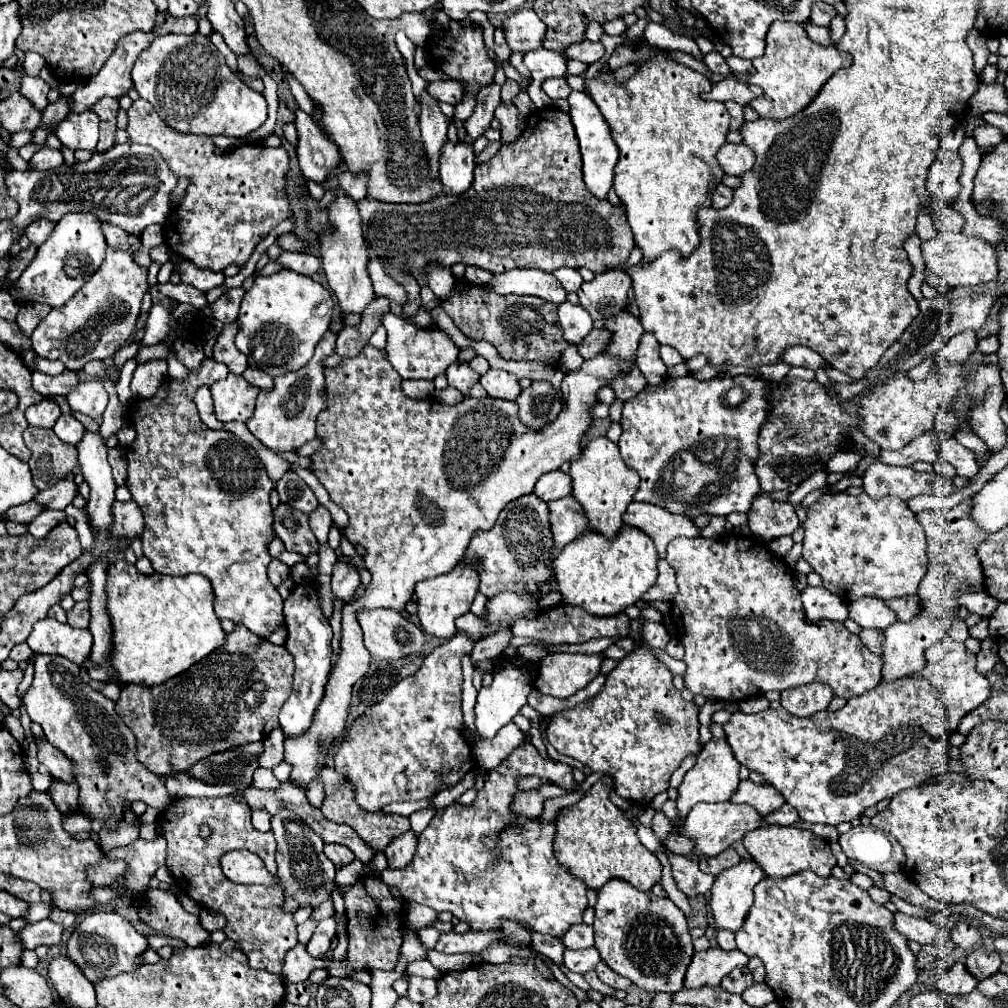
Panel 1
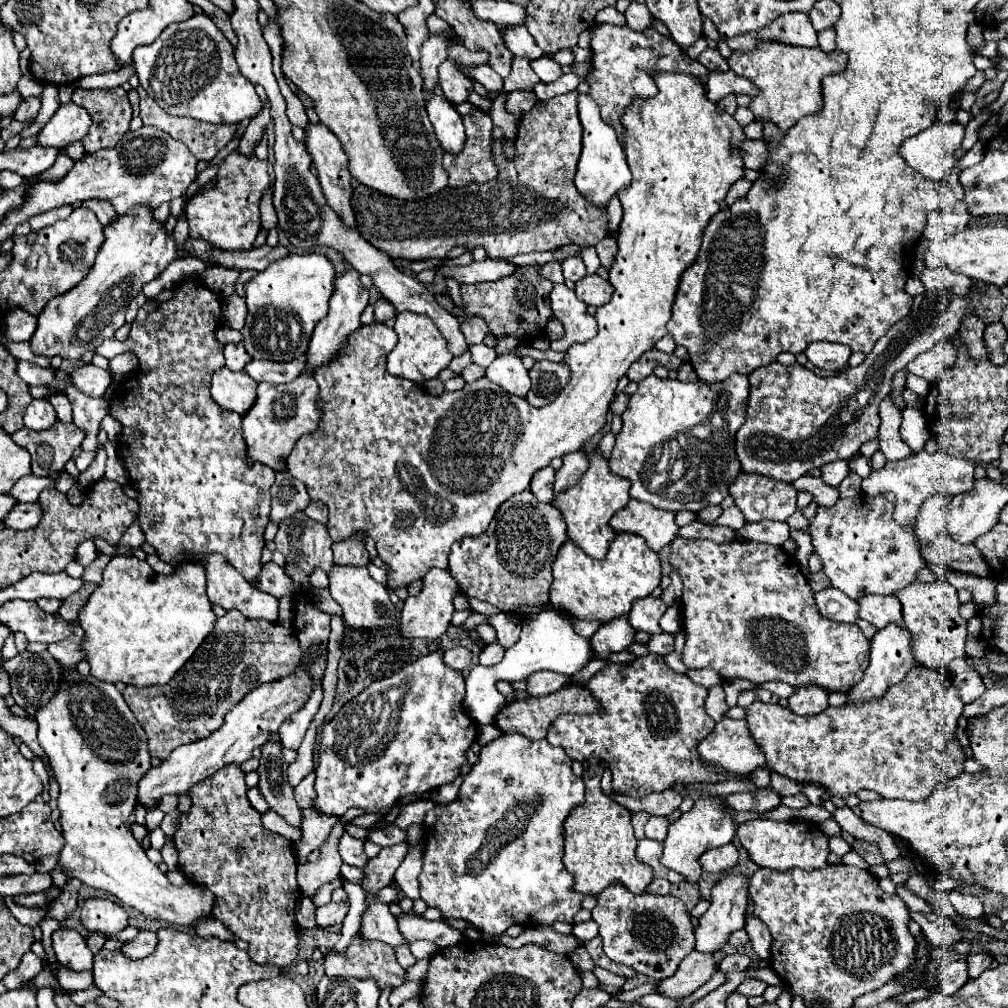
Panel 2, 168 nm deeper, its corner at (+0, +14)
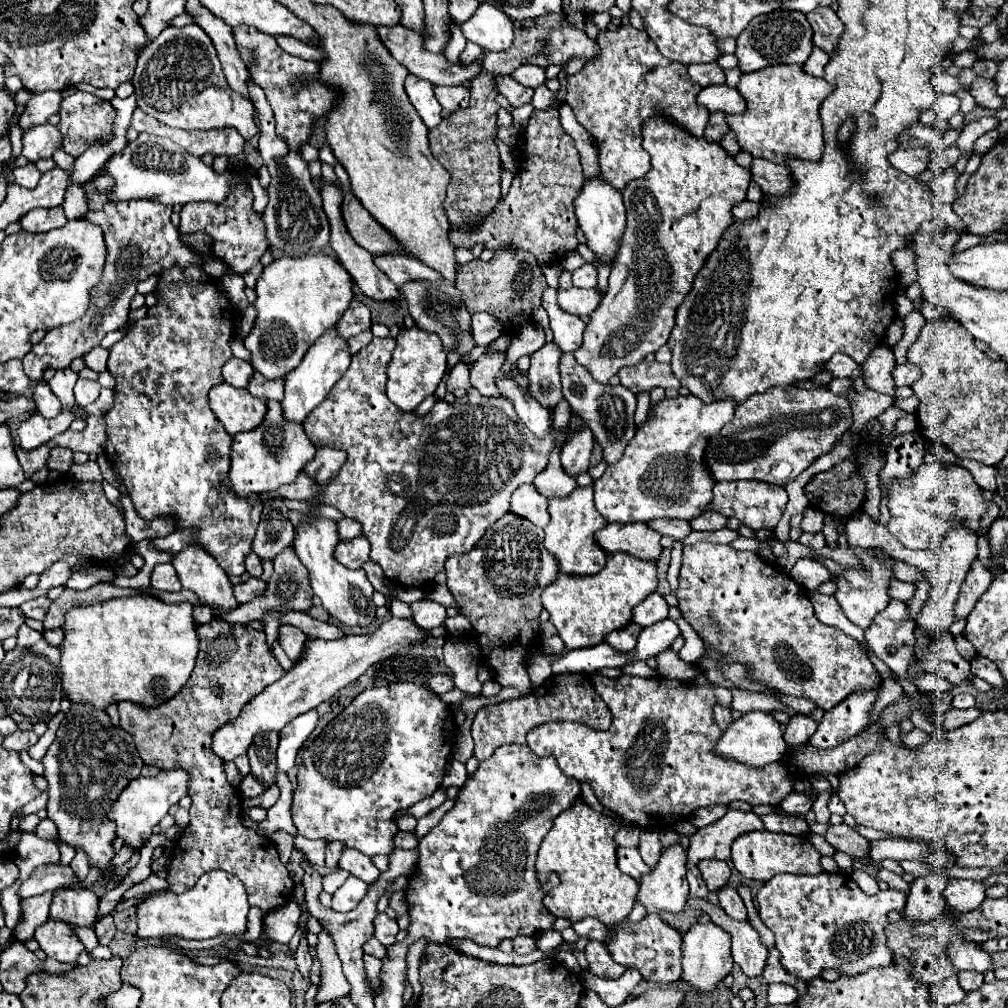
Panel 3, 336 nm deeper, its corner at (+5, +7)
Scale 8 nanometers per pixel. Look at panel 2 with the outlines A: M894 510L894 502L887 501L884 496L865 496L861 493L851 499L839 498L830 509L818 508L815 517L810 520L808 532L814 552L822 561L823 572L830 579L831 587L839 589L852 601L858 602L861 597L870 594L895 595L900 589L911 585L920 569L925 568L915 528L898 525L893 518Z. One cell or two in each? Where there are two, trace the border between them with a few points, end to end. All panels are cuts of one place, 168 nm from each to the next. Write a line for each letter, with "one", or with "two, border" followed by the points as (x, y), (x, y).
A: one

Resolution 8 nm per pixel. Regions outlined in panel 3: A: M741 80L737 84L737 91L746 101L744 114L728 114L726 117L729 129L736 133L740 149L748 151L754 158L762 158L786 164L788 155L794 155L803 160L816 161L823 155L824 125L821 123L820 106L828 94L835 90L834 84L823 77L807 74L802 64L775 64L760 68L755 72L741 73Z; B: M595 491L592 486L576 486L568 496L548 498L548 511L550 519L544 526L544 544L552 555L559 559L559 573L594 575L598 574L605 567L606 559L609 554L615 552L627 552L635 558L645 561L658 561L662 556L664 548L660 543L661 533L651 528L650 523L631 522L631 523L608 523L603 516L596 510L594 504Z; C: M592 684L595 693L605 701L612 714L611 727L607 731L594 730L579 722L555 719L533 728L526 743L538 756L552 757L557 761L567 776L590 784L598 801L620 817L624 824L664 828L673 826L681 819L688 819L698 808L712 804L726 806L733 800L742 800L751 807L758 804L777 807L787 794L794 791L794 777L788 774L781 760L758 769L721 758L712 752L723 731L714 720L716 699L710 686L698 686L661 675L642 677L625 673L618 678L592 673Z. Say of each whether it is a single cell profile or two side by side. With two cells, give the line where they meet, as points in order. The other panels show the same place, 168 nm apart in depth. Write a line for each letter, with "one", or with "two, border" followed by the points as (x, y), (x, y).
A: one
B: two, border (607, 522), (594, 534), (594, 539), (608, 554)
C: one

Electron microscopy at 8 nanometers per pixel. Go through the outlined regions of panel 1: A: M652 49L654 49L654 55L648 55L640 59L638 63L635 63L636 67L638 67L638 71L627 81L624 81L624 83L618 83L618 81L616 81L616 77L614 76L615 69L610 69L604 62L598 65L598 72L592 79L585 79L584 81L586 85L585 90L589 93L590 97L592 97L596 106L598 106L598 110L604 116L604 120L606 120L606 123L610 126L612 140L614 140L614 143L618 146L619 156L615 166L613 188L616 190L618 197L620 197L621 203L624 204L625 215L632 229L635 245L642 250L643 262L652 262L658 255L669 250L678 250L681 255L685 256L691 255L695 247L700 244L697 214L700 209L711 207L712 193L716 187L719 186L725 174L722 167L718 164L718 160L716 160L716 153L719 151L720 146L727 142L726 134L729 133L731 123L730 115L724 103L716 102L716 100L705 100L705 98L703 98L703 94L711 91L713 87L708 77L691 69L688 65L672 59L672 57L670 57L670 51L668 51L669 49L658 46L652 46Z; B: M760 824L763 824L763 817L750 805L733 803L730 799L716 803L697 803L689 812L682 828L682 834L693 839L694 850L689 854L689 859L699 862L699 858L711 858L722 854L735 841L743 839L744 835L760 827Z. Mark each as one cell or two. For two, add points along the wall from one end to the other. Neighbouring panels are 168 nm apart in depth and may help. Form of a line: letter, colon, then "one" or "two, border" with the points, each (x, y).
A: one
B: one

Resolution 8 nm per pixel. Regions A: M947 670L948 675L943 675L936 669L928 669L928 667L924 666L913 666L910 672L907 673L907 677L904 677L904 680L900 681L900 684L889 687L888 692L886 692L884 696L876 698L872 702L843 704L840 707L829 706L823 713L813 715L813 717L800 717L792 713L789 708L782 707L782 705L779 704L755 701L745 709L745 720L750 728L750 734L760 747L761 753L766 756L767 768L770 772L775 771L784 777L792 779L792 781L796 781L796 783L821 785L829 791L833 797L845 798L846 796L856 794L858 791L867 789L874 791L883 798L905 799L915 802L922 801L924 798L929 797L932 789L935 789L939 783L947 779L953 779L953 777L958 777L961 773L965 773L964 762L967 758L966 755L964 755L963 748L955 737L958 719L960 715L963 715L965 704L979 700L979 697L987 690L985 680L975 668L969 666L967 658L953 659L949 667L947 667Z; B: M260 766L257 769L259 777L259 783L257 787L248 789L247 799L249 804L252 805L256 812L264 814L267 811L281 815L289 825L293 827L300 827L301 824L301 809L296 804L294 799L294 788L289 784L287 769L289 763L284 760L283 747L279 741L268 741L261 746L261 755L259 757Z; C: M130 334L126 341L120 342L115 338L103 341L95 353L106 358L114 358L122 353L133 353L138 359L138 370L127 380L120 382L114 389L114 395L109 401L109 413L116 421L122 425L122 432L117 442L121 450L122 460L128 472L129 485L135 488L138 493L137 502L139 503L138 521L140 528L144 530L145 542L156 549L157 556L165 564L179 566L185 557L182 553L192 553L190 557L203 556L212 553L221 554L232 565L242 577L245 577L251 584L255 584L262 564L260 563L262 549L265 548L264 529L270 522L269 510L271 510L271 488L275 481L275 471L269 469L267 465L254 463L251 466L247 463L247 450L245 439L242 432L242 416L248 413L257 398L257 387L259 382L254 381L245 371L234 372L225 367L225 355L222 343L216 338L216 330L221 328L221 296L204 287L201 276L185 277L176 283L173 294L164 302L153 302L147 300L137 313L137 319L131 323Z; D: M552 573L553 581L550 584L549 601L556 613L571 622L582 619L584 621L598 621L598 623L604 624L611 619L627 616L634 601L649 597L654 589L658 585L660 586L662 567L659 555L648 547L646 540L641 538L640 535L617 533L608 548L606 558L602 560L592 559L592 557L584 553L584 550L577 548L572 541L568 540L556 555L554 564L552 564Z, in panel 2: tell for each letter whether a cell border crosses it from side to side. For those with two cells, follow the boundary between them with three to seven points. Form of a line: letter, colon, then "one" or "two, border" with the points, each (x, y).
A: two, border (948, 675), (958, 691), (960, 700), (964, 704)
B: two, border (255, 787), (263, 798), (271, 809)
C: two, border (224, 367), (221, 366), (210, 377), (211, 398), (217, 404), (241, 416)
D: one

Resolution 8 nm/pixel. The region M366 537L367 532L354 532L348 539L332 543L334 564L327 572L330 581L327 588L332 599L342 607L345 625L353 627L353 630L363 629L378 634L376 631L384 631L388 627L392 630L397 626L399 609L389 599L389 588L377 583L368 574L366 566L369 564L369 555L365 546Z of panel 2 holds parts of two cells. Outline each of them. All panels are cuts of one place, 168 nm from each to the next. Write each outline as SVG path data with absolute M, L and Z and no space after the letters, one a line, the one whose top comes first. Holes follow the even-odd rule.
M354 532L354 535L342 541L332 543L333 560L336 565L367 566L368 550L365 546L367 532Z
M332 564L332 568L327 572L328 581L330 581L327 588L332 599L342 607L344 612L342 619L345 625L353 627L353 630L363 629L374 634L388 627L391 627L390 630L392 630L399 621L399 609L389 599L389 588L374 581L368 573L366 566Z

